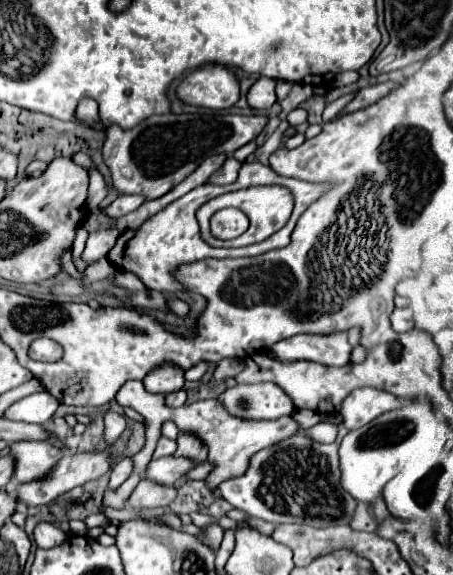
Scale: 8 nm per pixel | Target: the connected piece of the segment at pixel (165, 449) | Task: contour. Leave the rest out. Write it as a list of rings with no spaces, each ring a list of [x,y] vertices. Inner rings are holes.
[[[161,437],[159,443],[157,443],[157,449],[155,449],[153,457],[167,457],[167,455],[173,455],[173,453],[175,453],[175,441]]]

